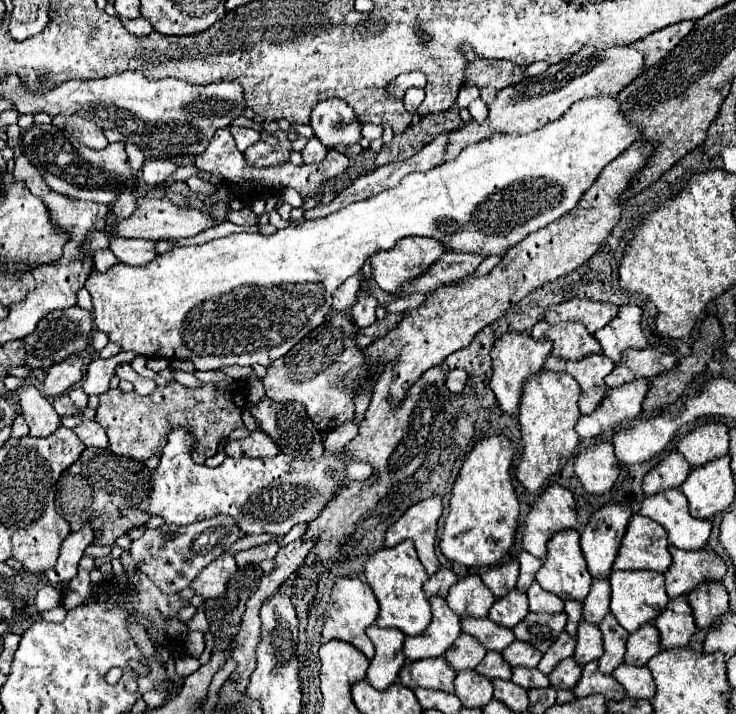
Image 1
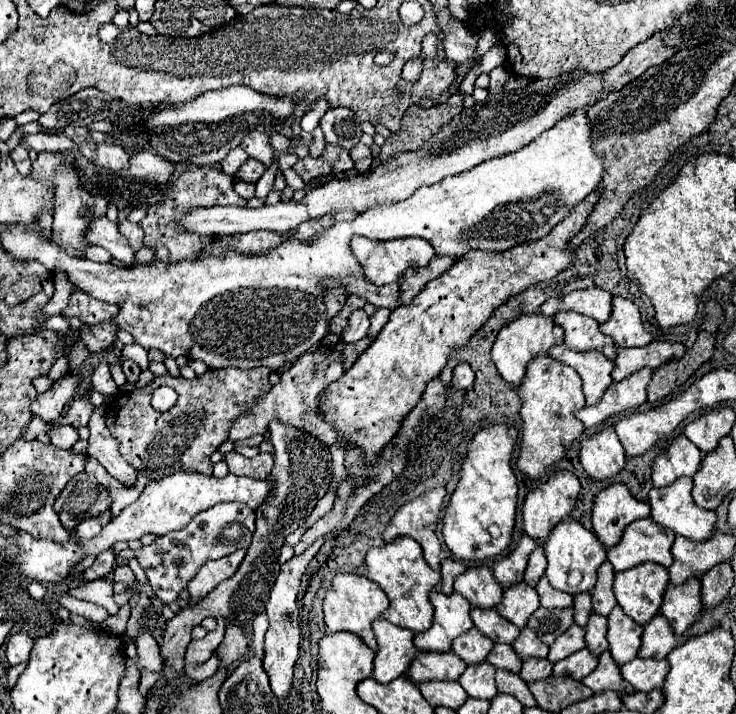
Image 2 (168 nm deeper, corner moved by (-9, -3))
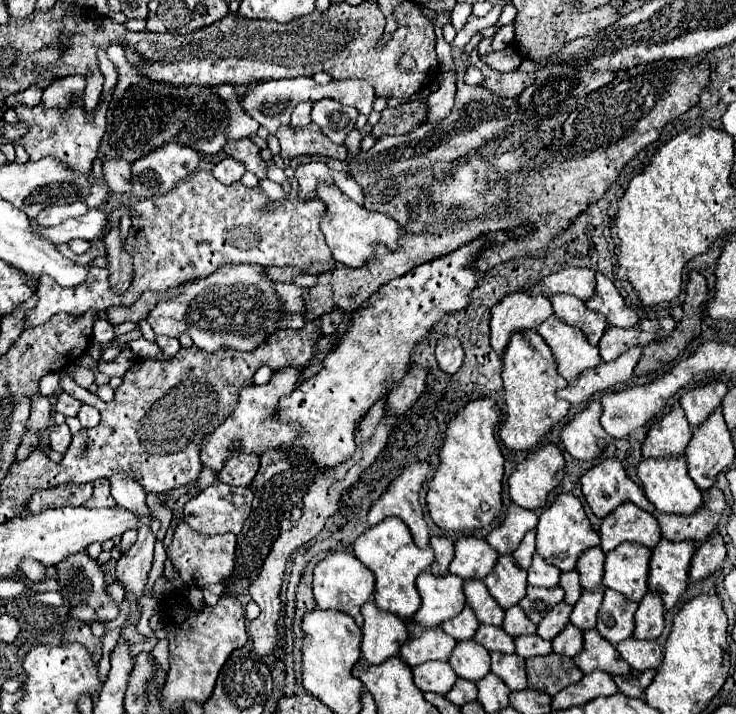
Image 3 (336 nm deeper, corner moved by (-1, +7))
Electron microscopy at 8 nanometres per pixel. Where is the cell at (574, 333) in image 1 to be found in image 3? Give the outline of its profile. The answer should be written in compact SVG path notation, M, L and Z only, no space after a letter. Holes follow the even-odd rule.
M567 294L551 296L551 304L553 304L557 318L583 330L589 344L597 346L599 338L603 336L603 332L607 328L607 320L603 318L603 314L595 314L593 310L589 310L585 306L583 300L575 298L575 296L567 296Z

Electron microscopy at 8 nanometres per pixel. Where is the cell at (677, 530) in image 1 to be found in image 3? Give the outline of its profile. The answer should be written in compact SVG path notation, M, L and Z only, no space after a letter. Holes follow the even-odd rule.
M643 458L637 466L637 476L643 482L643 492L657 508L657 514L693 514L701 504L701 490L687 474L685 458Z

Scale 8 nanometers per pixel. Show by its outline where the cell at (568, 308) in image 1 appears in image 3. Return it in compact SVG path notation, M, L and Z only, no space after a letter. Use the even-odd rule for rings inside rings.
M563 268L551 276L541 278L529 292L531 294L543 294L543 296L553 296L553 294L573 294L579 300L591 298L591 292L595 290L595 272L589 268Z

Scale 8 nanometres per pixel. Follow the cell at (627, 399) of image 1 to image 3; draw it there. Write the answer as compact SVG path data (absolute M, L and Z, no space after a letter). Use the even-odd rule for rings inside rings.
M633 346L627 350L627 354L621 354L611 362L601 362L595 366L595 370L585 370L575 382L571 382L567 388L561 388L557 394L571 404L583 404L595 394L611 390L615 384L629 382L633 378L633 368L637 366L639 356L641 346Z

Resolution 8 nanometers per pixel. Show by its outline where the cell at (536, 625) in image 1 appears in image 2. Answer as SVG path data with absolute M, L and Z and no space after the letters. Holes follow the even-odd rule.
M539 608L533 612L533 616L527 622L527 626L535 630L539 640L543 640L547 646L551 646L555 638L561 636L571 624L573 624L573 608L563 608L563 610Z

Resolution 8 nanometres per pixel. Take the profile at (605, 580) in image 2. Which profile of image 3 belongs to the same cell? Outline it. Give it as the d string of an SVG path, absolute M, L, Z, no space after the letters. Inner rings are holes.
M591 548L587 552L583 552L579 556L577 562L577 572L581 576L581 586L587 590L593 590L597 586L601 586L601 578L603 578L603 562L605 562L605 554L603 550Z

